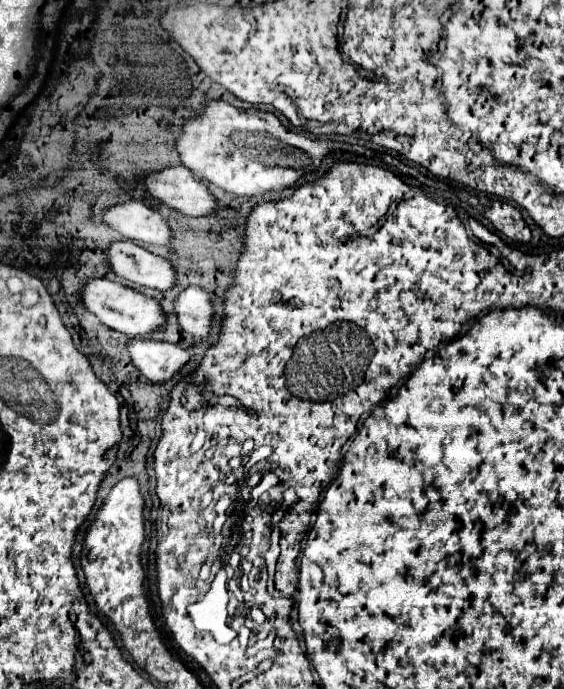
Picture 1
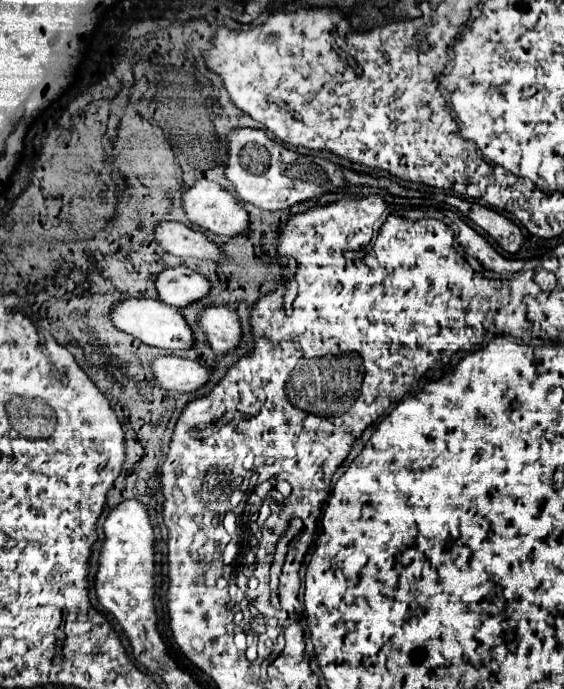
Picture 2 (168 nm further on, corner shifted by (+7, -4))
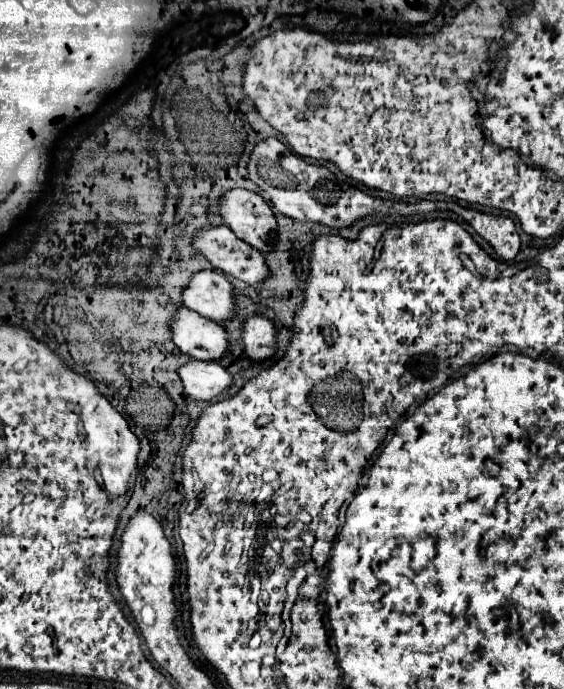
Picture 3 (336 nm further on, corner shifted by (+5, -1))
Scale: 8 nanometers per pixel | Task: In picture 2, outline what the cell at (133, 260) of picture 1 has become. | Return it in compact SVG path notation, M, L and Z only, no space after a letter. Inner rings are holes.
M177 266L165 268L155 276L155 290L161 302L179 308L203 298L209 292L209 282L201 274L185 266Z

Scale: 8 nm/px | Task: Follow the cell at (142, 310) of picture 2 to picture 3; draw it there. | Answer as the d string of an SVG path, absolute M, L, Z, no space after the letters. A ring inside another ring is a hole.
M179 309L171 321L175 345L199 361L217 361L229 353L229 335L223 325L191 309Z

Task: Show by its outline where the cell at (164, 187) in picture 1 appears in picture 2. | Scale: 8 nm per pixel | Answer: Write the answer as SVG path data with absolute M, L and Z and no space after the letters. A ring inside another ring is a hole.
M197 180L183 192L183 210L193 224L219 236L235 236L247 224L247 212L239 202L209 180Z

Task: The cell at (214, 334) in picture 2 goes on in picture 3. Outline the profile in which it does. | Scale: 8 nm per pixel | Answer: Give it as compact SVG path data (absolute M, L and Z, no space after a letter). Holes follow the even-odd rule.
M251 315L243 327L243 343L253 361L267 361L277 353L277 327L263 315Z

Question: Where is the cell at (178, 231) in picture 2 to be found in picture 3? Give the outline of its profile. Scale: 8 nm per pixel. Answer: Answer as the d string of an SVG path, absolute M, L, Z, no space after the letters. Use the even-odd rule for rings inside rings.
M229 227L203 229L195 237L193 247L205 255L213 267L245 281L247 285L255 285L269 275L269 267L261 251L235 237Z

